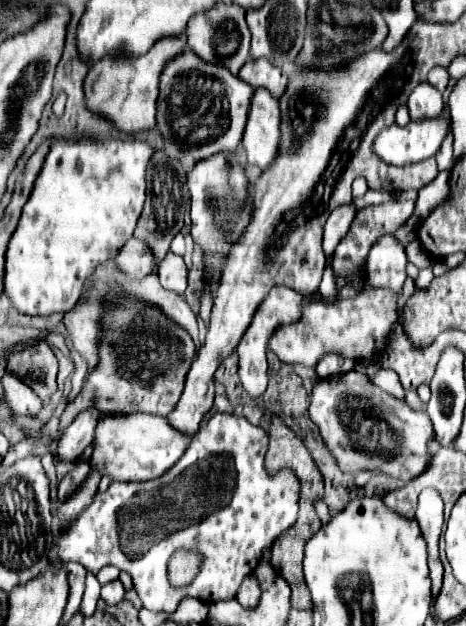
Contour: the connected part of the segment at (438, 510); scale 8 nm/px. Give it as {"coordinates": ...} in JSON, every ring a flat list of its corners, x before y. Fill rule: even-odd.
{"coordinates":[[426,488,420,498,418,498,418,512,416,512,416,520,422,528,422,534,427,542,428,550,428,566,430,578,432,578,432,602,438,598,440,594,440,586,442,586,442,562,438,558,438,542,440,532,442,532,442,522,444,522,444,504,442,498,438,494,438,490,430,490]]}

